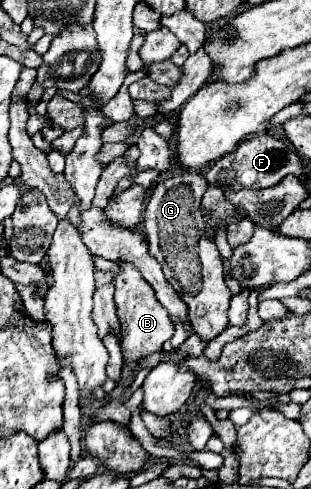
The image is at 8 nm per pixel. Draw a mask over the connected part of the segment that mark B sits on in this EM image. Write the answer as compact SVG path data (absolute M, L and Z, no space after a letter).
M122 264L120 274L114 276L116 284L116 308L118 308L118 320L122 330L122 354L124 354L124 366L122 366L122 378L118 384L130 386L132 384L132 372L140 364L142 358L148 354L160 352L162 344L172 338L174 324L168 316L168 312L162 308L162 304L156 300L150 284L132 268L132 264Z

